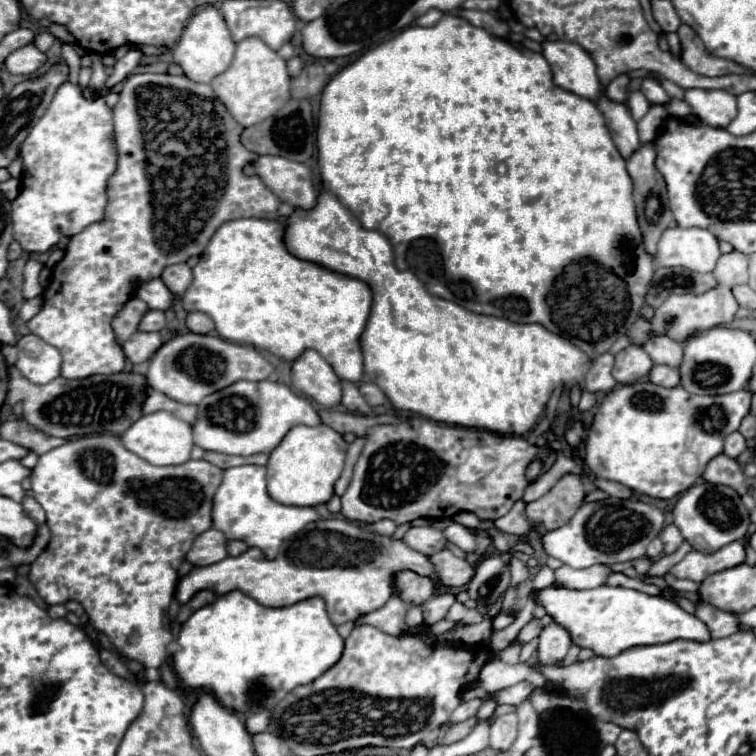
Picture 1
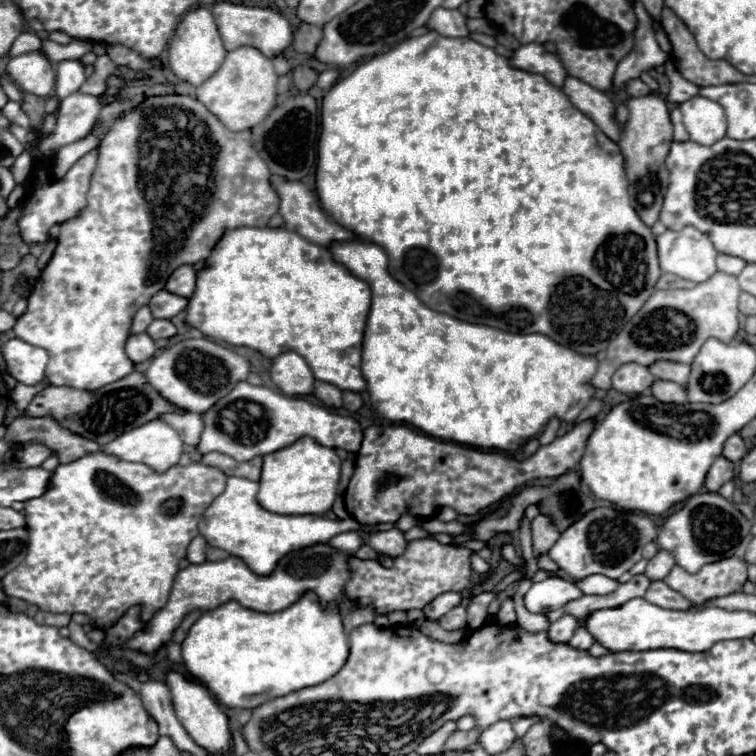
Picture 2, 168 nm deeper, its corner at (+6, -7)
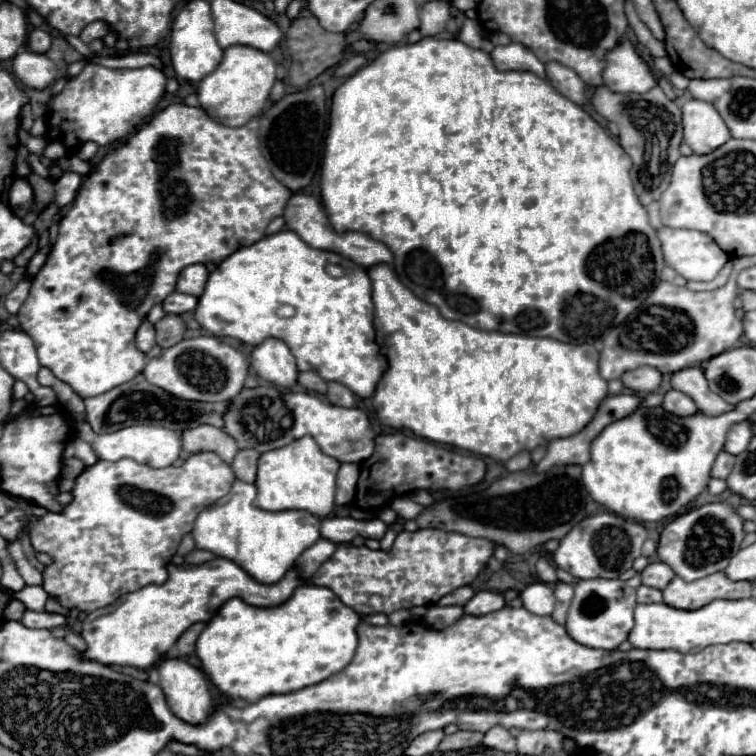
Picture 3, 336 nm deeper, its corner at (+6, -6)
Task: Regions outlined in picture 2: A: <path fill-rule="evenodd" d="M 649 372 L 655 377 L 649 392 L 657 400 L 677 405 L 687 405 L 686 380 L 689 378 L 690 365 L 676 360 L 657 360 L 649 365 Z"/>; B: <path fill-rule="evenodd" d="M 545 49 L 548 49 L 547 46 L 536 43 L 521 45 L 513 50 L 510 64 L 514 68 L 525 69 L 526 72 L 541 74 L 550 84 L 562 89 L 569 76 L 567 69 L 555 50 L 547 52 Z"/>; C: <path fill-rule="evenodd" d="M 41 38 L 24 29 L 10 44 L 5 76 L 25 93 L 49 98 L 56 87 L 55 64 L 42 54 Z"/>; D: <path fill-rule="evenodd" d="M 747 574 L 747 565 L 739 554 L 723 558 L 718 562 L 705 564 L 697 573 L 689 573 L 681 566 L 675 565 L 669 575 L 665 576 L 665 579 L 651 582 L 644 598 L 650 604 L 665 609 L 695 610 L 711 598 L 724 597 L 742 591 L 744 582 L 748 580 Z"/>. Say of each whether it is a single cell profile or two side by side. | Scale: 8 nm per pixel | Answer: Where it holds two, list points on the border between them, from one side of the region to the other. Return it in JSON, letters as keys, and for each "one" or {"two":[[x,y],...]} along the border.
{"A":{"two":[[656,379],[668,379],[685,387]]},"B":"one","C":{"two":[[39,51],[28,51],[10,58]]},"D":{"two":[[661,581],[664,581],[670,587],[700,606]]}}

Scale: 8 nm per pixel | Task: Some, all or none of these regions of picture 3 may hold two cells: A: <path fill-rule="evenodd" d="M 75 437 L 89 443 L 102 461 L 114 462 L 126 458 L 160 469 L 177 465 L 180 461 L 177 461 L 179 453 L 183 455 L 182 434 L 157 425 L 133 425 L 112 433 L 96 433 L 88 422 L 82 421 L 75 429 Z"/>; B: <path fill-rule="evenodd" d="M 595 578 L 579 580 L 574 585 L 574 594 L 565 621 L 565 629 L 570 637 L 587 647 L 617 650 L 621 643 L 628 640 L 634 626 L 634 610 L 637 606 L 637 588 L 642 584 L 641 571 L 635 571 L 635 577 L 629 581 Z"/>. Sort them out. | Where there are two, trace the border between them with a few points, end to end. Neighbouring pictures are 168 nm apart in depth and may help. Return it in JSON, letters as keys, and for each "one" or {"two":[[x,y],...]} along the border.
{"A":"one","B":"one"}

